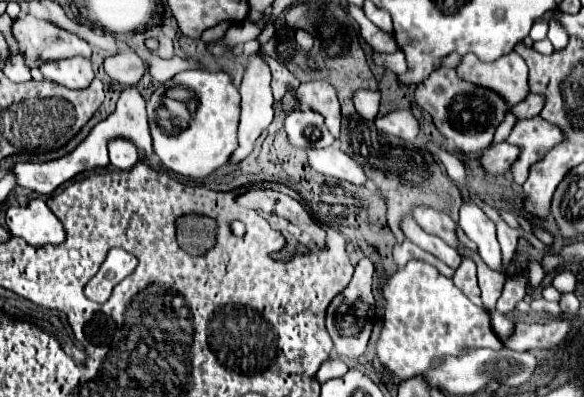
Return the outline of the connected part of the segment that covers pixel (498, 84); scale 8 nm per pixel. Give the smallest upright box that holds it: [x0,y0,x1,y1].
[456,52,530,106]

